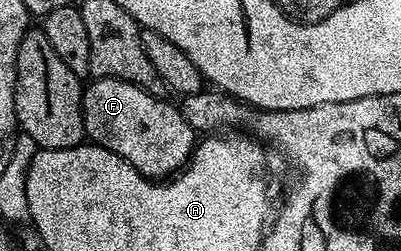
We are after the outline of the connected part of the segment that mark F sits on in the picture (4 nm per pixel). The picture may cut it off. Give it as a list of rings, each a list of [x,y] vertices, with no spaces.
[[[99,77],[88,82],[83,93],[83,112],[85,115],[85,136],[94,145],[101,145],[119,155],[131,167],[150,179],[169,179],[180,174],[188,165],[195,150],[195,131],[187,123],[172,100],[151,95],[140,85],[132,85],[130,81],[120,81],[114,77]]]

